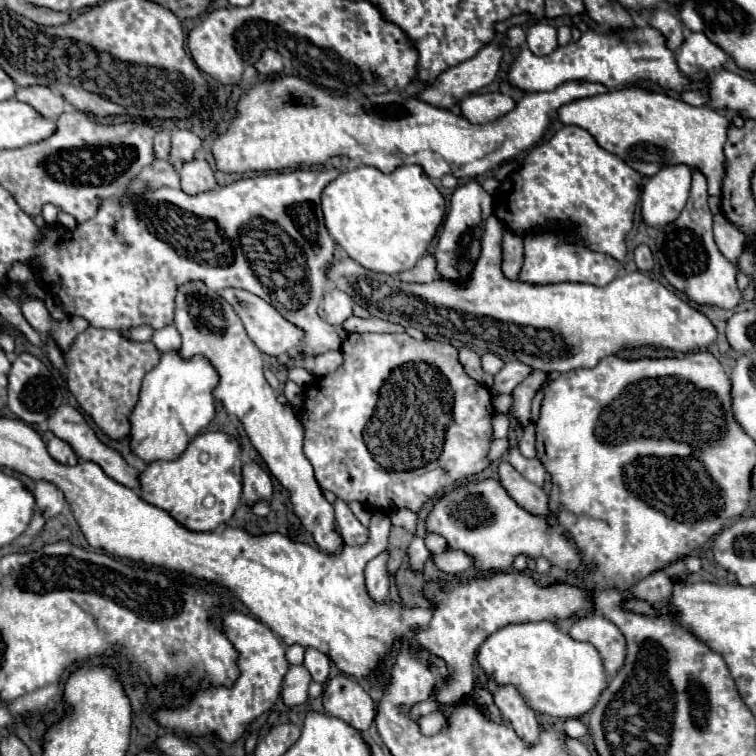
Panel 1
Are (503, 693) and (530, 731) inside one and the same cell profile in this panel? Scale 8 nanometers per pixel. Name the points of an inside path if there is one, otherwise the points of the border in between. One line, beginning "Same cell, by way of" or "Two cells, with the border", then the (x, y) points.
Same cell, by way of (516, 706), (529, 731)

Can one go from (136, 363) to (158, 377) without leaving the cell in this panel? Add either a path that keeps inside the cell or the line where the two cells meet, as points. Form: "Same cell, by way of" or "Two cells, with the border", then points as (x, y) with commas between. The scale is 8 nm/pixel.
Two cells, with the border (128, 438), (130, 432), (129, 416), (139, 399), (142, 381), (146, 373), (160, 362), (161, 354)

